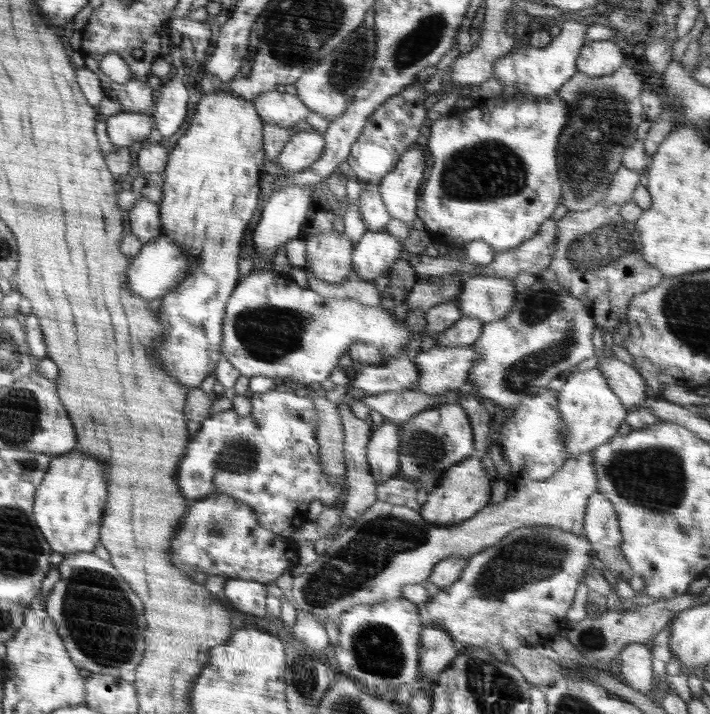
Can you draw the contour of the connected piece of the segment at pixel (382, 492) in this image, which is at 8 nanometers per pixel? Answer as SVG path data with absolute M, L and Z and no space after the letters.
M397 474L391 480L377 484L377 500L420 511L421 506L416 501L418 491L415 484Z

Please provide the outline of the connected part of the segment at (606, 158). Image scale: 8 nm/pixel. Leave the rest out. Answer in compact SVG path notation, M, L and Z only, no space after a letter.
M625 62L613 73L604 76L588 76L582 72L572 75L556 92L564 99L571 111L571 122L562 130L555 156L558 163L558 177L562 183L560 203L570 211L589 211L604 199L602 190L608 191L614 173L622 167L622 155L637 140L641 124L643 78Z

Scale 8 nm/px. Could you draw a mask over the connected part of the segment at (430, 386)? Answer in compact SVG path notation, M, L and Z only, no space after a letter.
M435 345L426 352L419 352L414 361L418 367L418 388L416 391L426 395L444 395L446 392L456 390L468 379L468 372L476 360L474 345L462 345L454 347L441 347Z

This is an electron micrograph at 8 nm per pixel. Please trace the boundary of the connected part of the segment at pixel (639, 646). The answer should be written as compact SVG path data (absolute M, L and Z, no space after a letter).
M630 643L618 655L619 676L626 684L642 694L655 691L655 678L652 671L652 648L647 643Z

